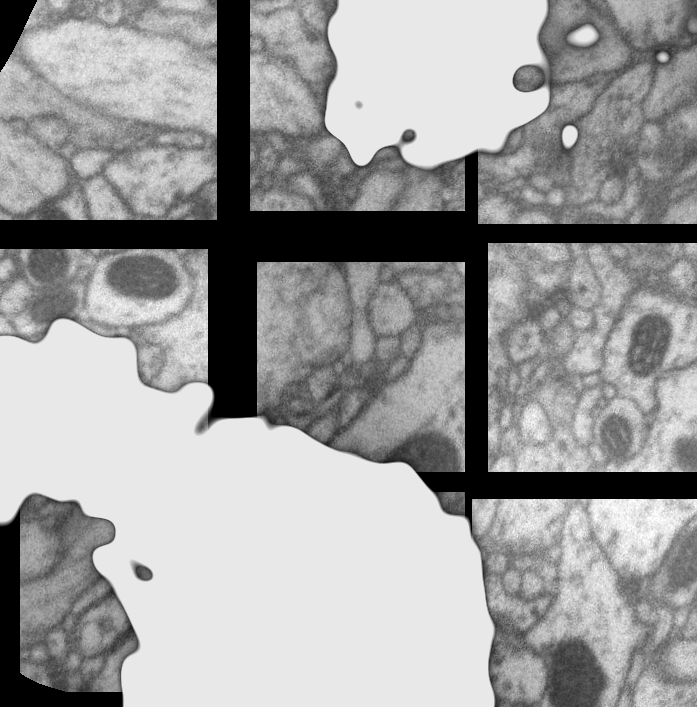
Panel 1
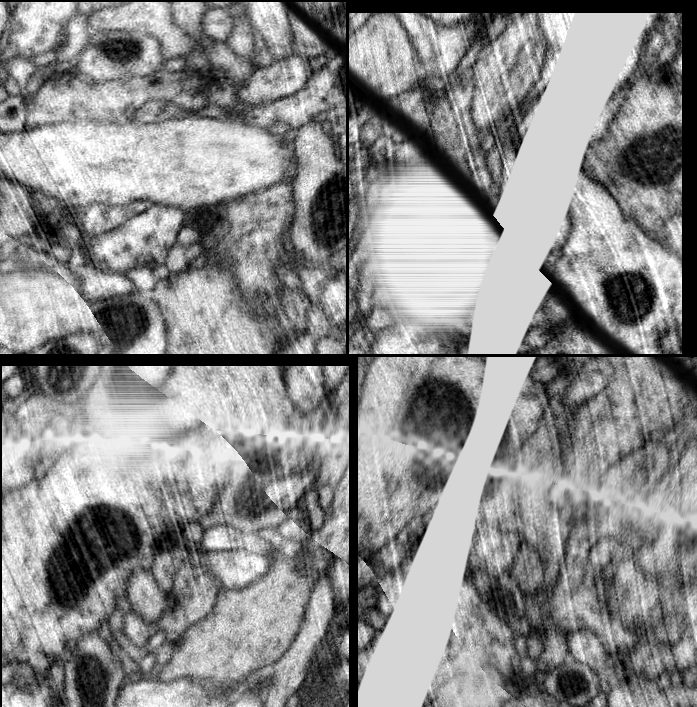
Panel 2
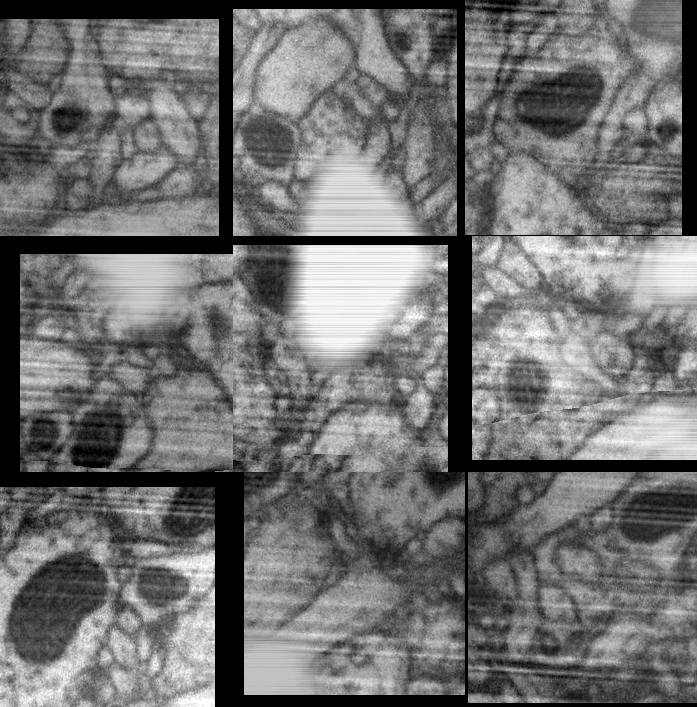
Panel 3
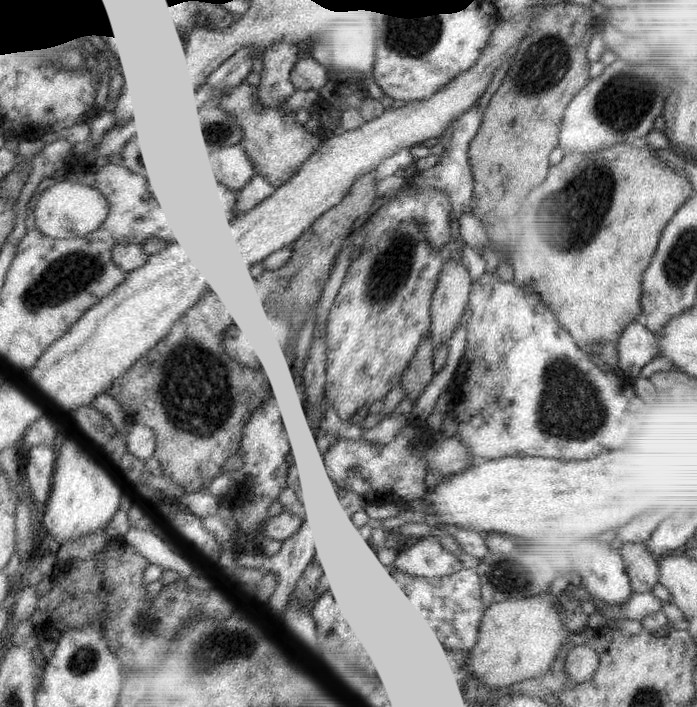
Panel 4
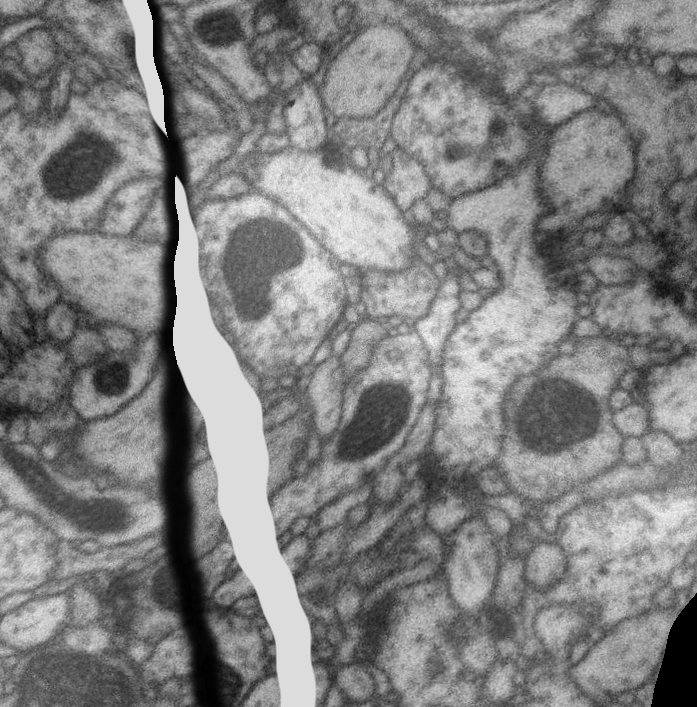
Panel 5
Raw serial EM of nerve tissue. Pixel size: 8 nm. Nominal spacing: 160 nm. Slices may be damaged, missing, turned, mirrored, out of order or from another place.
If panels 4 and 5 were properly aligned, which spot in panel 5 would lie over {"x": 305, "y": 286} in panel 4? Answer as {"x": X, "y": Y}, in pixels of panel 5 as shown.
{"x": 447, "y": 436}

